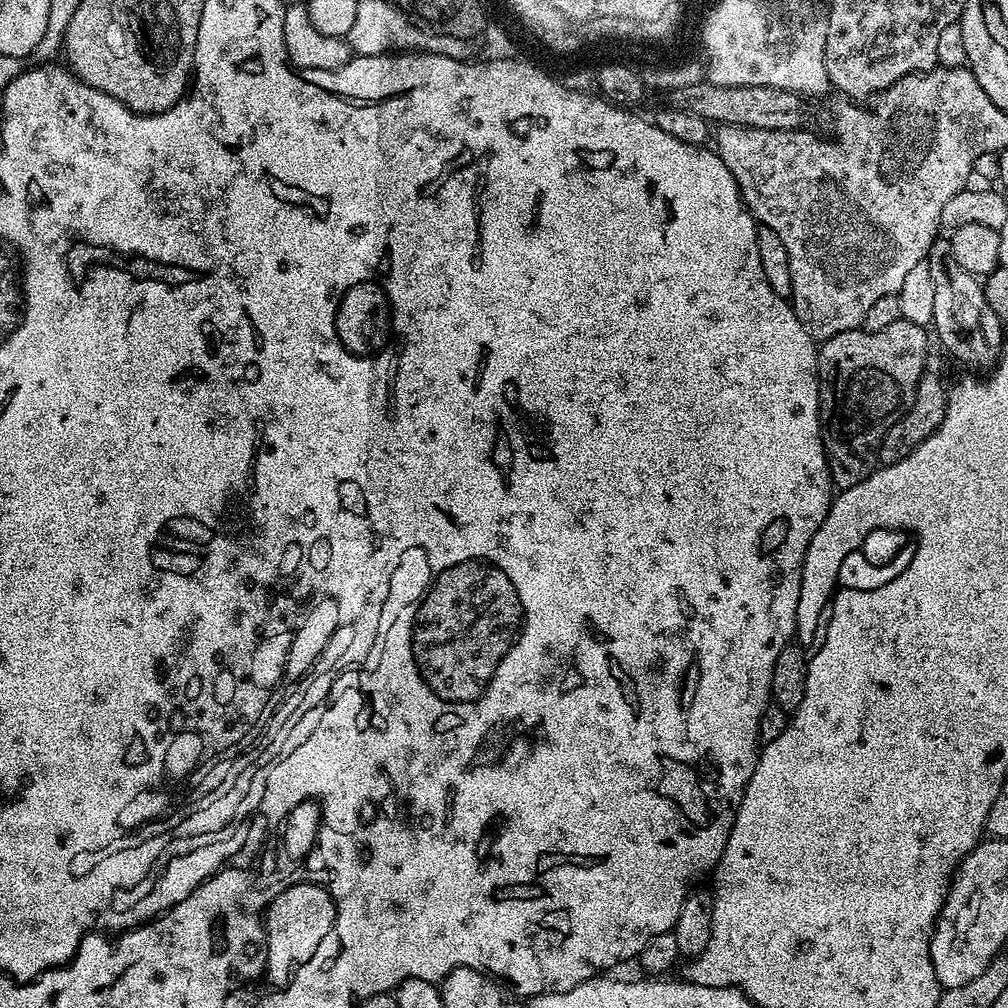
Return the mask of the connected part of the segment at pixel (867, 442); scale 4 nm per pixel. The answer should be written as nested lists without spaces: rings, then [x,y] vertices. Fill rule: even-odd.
[[[901,318],[886,330],[870,333],[853,330],[834,334],[819,345],[816,369],[820,375],[820,419],[824,433],[824,453],[828,456],[828,473],[837,489],[858,486],[876,471],[880,459],[879,446],[890,426],[898,422],[916,401],[918,382],[925,374],[928,360],[928,336],[925,325]]]

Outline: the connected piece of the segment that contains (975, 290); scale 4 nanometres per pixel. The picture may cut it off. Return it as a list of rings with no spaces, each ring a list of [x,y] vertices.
[[[943,243],[933,244],[928,251],[926,263],[931,277],[934,278],[934,314],[931,327],[936,328],[936,336],[940,339],[941,346],[954,359],[969,364],[972,367],[969,369],[991,369],[1005,351],[1006,328],[1001,324],[998,314],[990,310],[990,302],[986,302],[983,283],[958,266],[952,258],[952,253]]]

